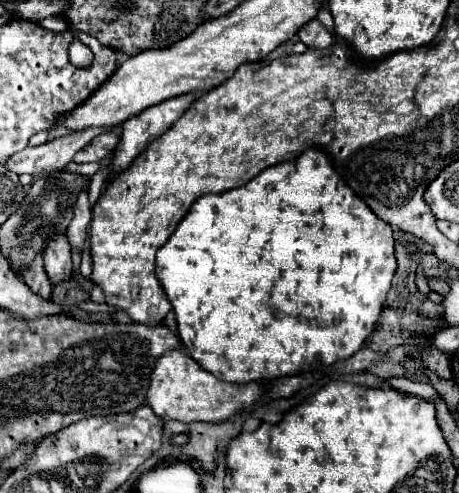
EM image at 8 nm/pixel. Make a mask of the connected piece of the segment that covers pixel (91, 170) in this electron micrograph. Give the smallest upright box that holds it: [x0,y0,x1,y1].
[65,161,99,177]

